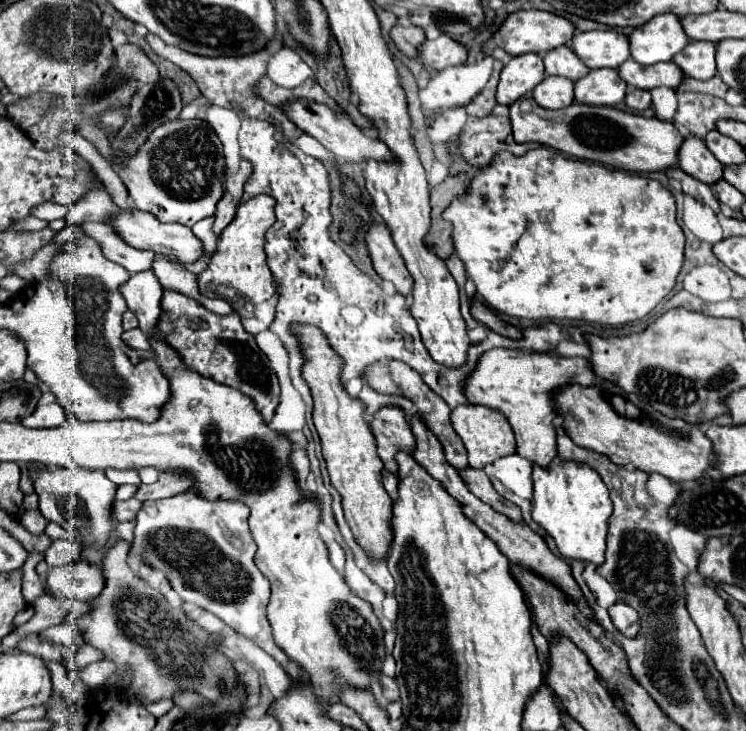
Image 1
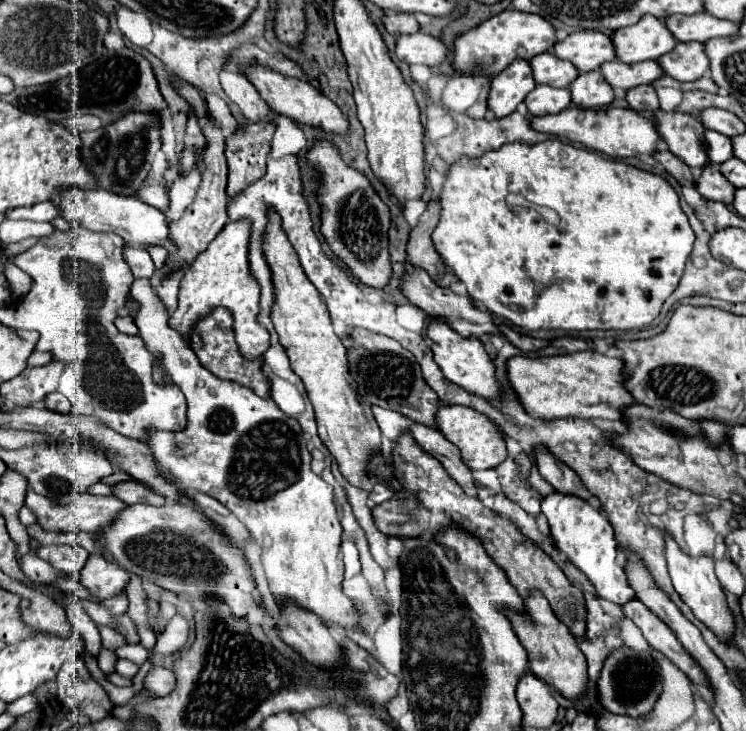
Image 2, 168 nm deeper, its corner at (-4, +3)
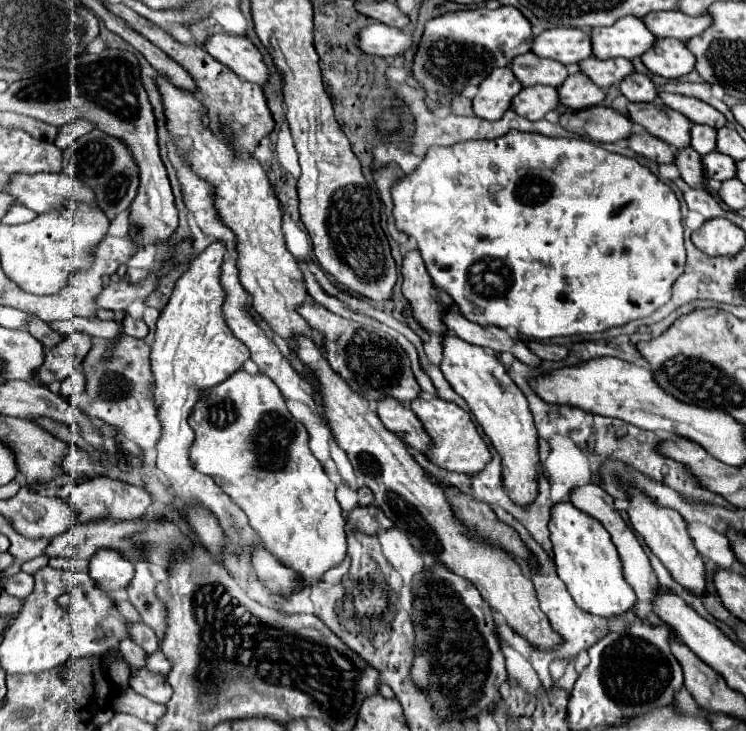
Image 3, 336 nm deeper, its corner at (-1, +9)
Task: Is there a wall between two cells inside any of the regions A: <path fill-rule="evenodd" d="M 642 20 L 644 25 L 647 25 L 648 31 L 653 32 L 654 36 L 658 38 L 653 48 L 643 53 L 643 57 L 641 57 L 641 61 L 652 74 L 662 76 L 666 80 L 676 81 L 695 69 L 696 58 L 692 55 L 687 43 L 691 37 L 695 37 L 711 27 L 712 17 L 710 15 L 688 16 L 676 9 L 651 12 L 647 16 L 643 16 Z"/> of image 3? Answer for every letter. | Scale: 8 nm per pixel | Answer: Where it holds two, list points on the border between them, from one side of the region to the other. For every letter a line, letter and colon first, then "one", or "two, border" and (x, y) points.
A: two, border (658, 39), (672, 36), (686, 43)

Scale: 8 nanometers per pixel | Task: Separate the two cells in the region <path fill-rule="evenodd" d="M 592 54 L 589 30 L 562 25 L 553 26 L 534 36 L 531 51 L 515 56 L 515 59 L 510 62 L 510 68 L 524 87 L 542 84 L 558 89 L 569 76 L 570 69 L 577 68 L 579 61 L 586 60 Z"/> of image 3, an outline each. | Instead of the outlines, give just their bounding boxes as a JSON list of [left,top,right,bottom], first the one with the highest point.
[[530,25,593,69],[510,51,570,89]]

